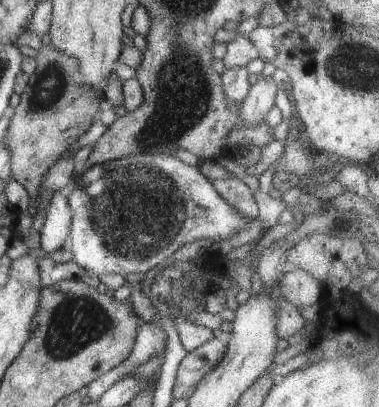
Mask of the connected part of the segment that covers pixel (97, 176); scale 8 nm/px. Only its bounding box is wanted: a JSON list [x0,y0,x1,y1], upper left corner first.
[66,153,253,276]

